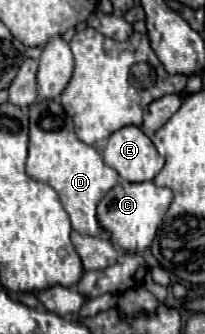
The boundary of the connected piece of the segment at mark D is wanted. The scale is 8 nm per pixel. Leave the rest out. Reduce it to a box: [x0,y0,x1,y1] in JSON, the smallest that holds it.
[26,99,118,235]

